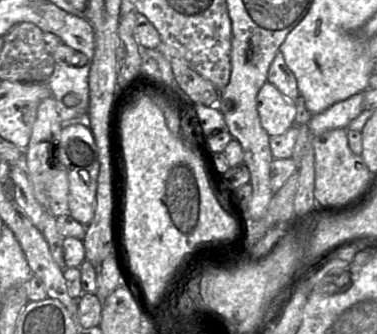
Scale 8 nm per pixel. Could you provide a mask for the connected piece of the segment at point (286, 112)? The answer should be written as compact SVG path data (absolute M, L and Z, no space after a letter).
M265 82L256 97L257 112L260 123L269 136L284 134L294 125L296 108L294 102L286 97L271 83Z

